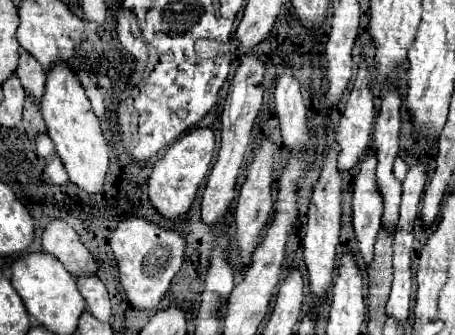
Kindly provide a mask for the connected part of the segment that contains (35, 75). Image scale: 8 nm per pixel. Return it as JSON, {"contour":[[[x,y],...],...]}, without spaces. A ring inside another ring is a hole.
{"contour":[[[26,51],[20,55],[16,75],[22,81],[22,87],[26,89],[26,93],[32,95],[34,101],[40,101],[40,97],[44,95],[44,87],[46,87],[46,71]]]}

